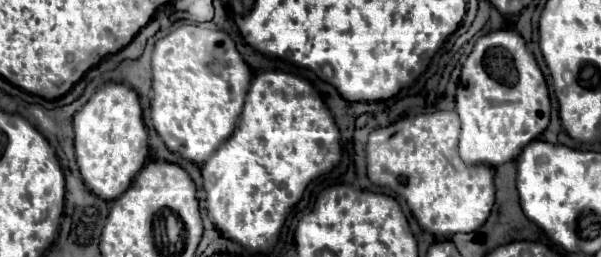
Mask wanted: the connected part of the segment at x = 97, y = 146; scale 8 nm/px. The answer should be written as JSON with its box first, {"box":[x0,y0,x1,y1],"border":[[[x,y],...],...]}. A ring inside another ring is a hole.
{"box":[74,83,148,201],"border":[[[106,83],[74,115],[76,161],[86,187],[110,201],[120,197],[142,169],[148,157],[148,131],[142,121],[142,107],[134,89],[122,83]]]}

